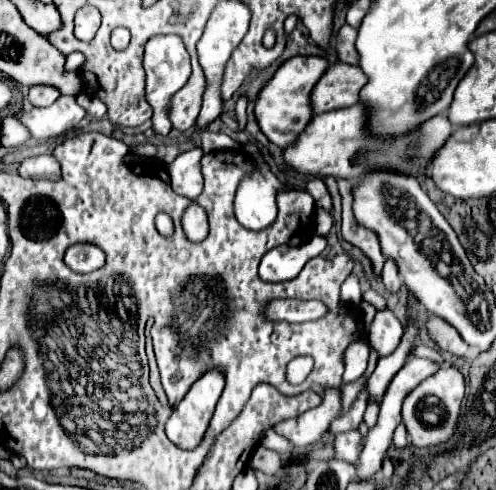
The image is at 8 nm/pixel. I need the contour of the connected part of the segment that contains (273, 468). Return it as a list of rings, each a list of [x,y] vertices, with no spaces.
[[[257,446],[251,452],[251,460],[249,466],[253,470],[259,470],[263,474],[275,474],[281,468],[281,454],[275,450],[269,450],[265,446]]]

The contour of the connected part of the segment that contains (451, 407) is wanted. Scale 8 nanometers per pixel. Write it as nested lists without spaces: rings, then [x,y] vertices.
[[[455,366],[439,368],[433,376],[421,382],[407,396],[407,400],[403,402],[403,412],[401,412],[413,446],[431,448],[431,446],[447,444],[457,434],[457,420],[461,414],[463,396],[465,396],[465,380]]]

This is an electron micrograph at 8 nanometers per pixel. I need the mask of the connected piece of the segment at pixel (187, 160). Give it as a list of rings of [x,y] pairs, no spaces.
[[[193,148],[189,152],[179,154],[169,166],[167,172],[171,176],[171,186],[177,194],[195,200],[203,190],[203,174],[201,174],[201,158],[203,150]]]

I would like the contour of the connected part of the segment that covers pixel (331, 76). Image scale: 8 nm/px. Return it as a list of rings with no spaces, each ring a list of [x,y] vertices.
[[[337,62],[327,68],[323,80],[315,86],[311,94],[311,102],[315,104],[315,114],[323,114],[329,110],[347,108],[359,102],[359,92],[367,84],[367,76],[359,70],[359,66],[349,66]]]

